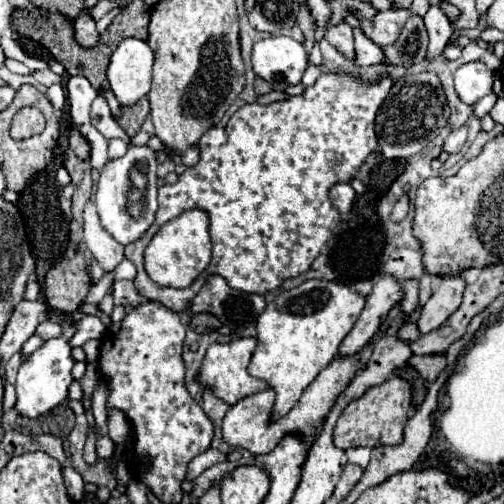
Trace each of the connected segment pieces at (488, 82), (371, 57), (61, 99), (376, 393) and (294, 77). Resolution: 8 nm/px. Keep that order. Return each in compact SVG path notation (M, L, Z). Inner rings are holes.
M469 62L457 68L455 72L455 90L459 98L473 106L479 98L491 94L493 86L493 70L489 70L483 62Z
M353 28L353 36L355 36L355 52L357 52L355 64L357 66L371 66L371 64L385 62L385 52L377 44L371 44L371 40L359 28Z
M53 84L53 86L49 86L49 90L47 90L47 98L49 98L49 102L53 104L55 110L61 110L63 104L65 104L65 88L63 88L61 84Z
M391 376L387 382L371 388L365 392L359 400L351 402L341 418L337 420L337 426L333 430L333 442L337 448L347 450L353 446L395 446L403 442L403 428L407 424L407 412L411 406L411 386L407 380L399 376Z
M271 36L253 46L253 70L259 78L267 80L273 90L283 90L287 86L295 86L301 82L303 72L307 68L307 50L301 42L291 36Z

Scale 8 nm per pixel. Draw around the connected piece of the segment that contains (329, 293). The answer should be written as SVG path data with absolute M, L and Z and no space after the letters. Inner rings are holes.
M307 280L293 290L283 290L257 318L257 348L249 374L265 380L275 392L273 418L287 414L315 376L339 354L339 346L357 322L365 298L347 284L333 280Z

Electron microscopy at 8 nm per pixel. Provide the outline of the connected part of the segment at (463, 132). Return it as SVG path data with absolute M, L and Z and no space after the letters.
M461 126L461 128L453 130L453 132L447 136L447 140L445 140L445 144L443 144L443 150L449 152L449 154L459 152L465 142L467 142L467 128Z

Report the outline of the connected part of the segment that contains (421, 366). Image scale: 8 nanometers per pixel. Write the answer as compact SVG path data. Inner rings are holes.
M435 354L435 356L411 356L408 365L417 370L425 380L433 382L441 370L447 366L447 358L443 354Z

